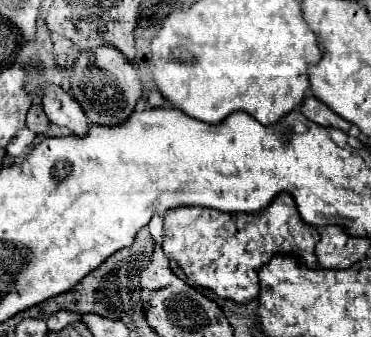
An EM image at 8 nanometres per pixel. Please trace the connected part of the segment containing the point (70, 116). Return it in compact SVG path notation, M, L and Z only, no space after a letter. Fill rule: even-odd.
M55 85L45 87L43 109L51 123L65 127L71 135L79 135L79 137L87 135L89 121L83 113L81 105L75 101L75 97L71 97L61 87L55 87Z

